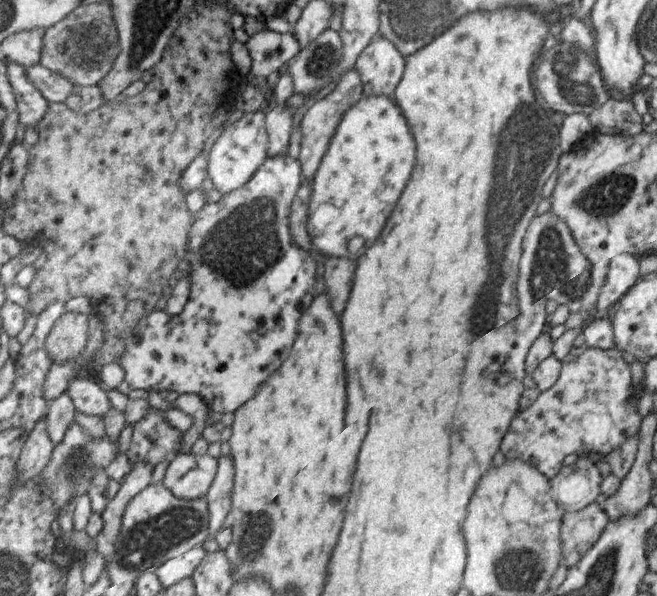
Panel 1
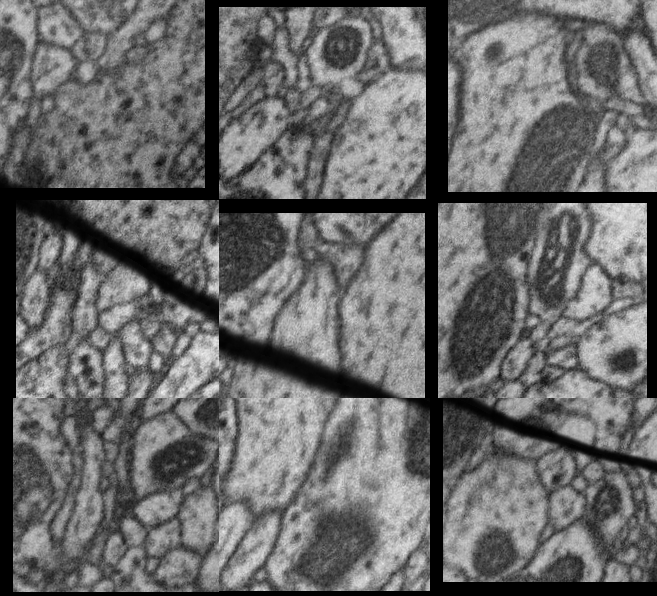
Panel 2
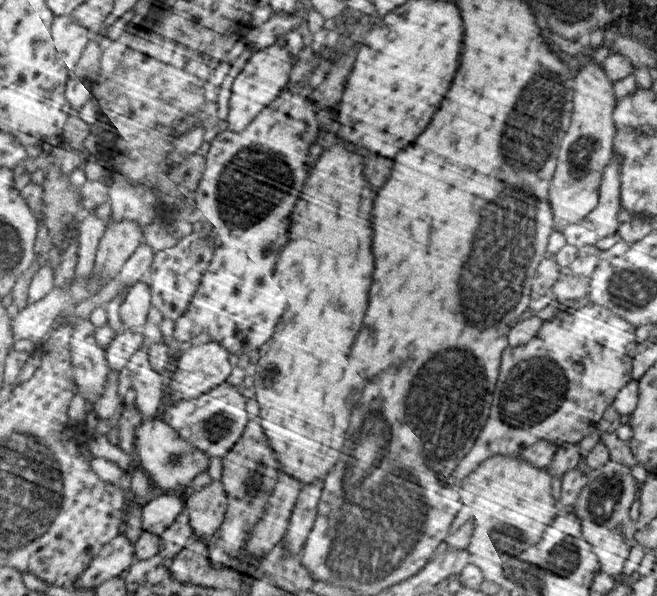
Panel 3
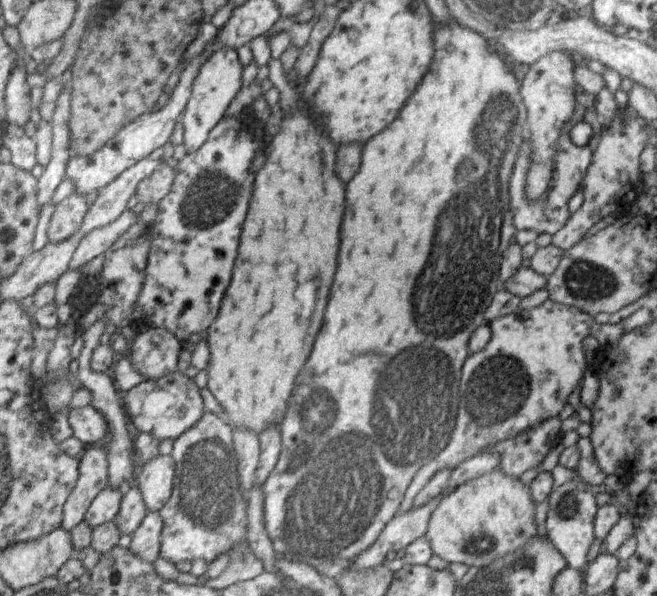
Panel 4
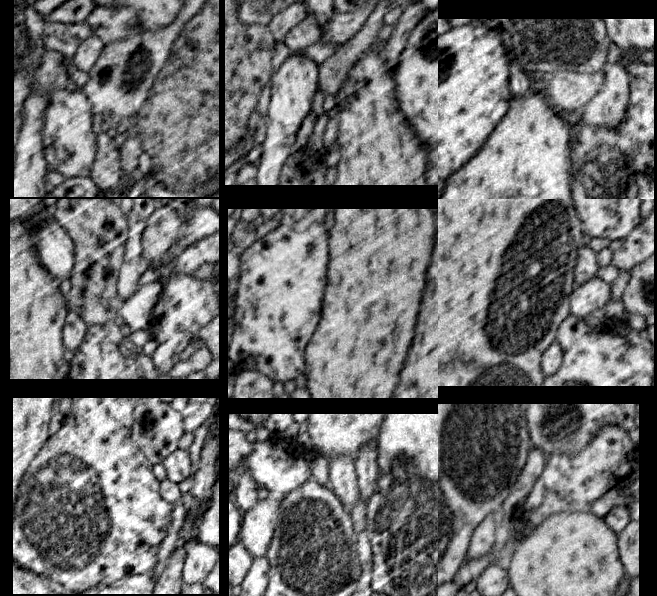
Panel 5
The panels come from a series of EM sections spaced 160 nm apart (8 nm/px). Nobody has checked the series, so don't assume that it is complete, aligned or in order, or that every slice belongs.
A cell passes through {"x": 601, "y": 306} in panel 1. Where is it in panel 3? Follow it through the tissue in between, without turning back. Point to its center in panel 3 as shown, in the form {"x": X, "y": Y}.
{"x": 604, "y": 221}

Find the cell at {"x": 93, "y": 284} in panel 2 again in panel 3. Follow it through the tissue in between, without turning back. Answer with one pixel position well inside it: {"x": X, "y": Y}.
{"x": 92, "y": 229}

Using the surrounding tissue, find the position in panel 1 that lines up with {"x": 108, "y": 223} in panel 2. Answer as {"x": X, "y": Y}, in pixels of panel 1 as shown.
{"x": 76, "y": 253}

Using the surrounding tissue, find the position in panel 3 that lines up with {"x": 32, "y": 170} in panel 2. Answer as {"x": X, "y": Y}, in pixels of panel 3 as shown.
{"x": 75, "y": 148}

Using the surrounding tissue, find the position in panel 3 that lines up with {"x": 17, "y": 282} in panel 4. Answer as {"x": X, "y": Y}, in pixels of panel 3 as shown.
{"x": 72, "y": 292}

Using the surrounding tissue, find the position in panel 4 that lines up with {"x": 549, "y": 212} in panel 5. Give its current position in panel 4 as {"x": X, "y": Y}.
{"x": 478, "y": 197}

